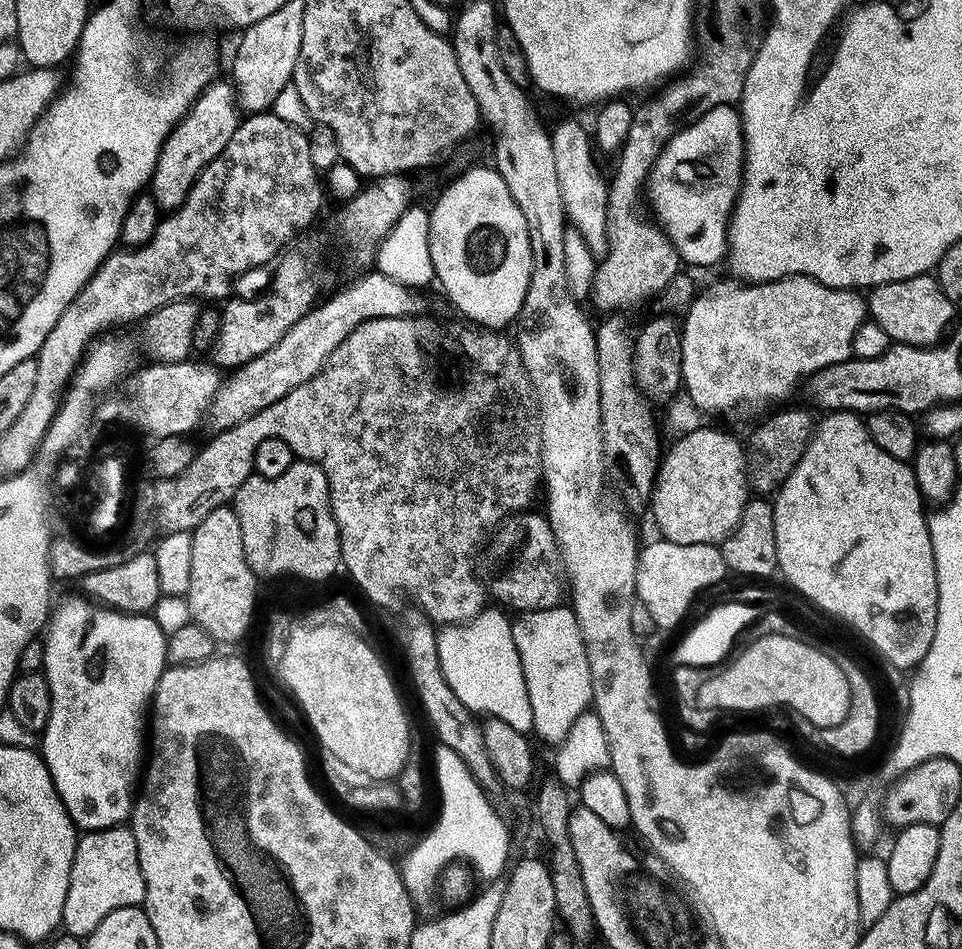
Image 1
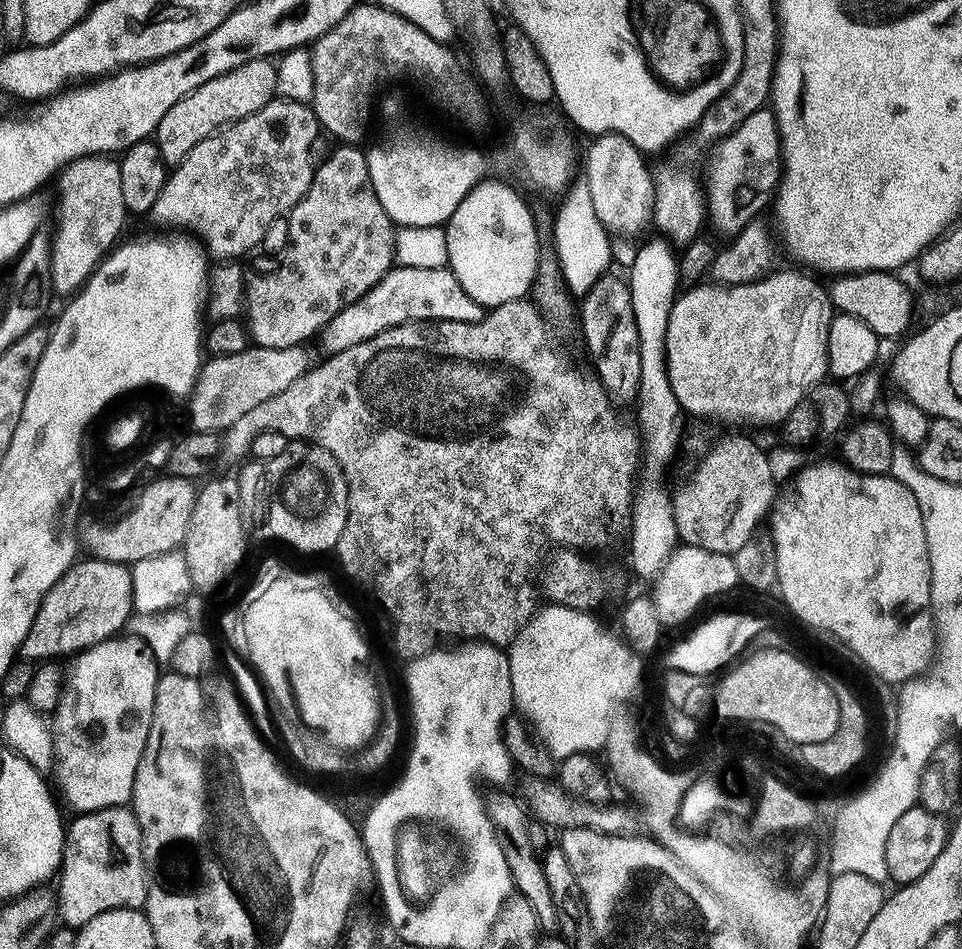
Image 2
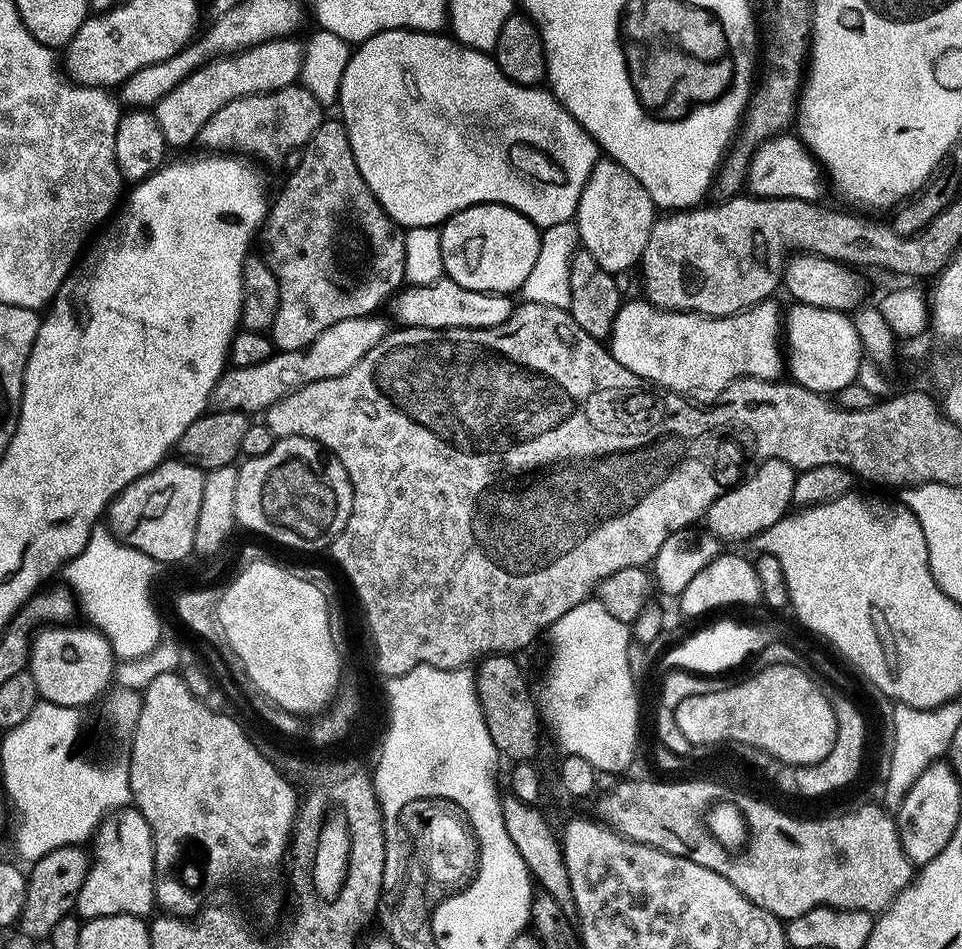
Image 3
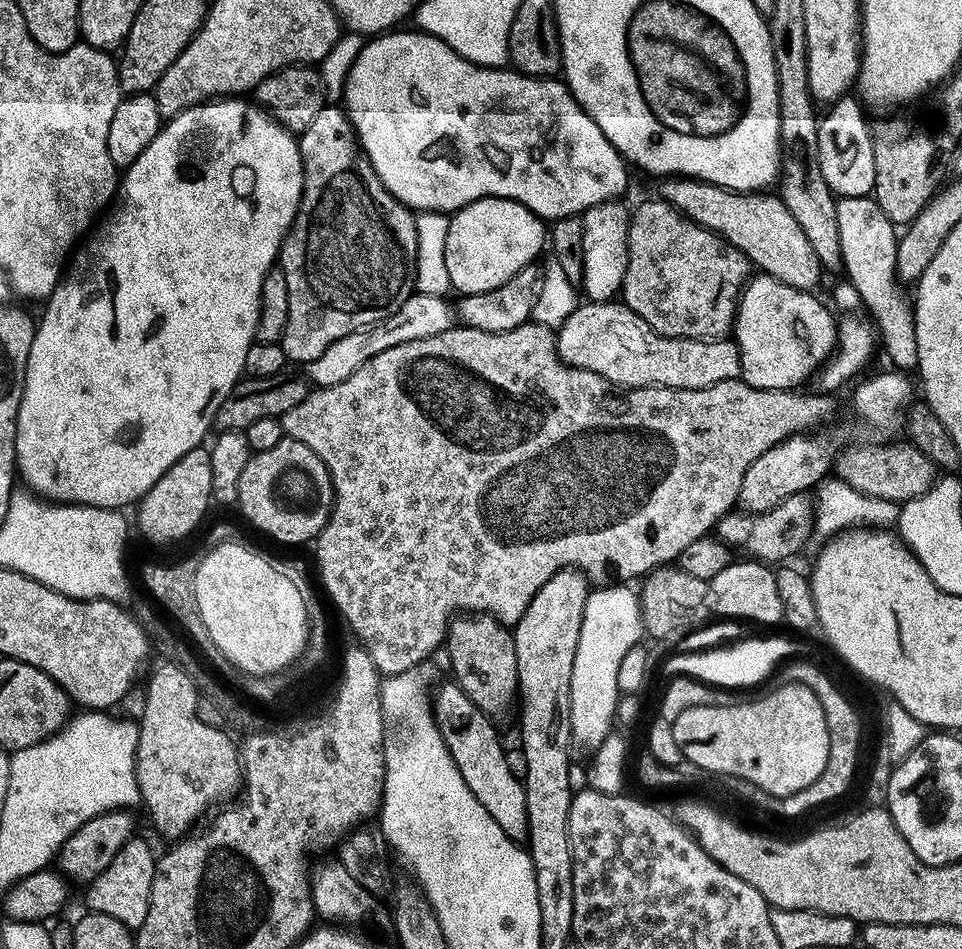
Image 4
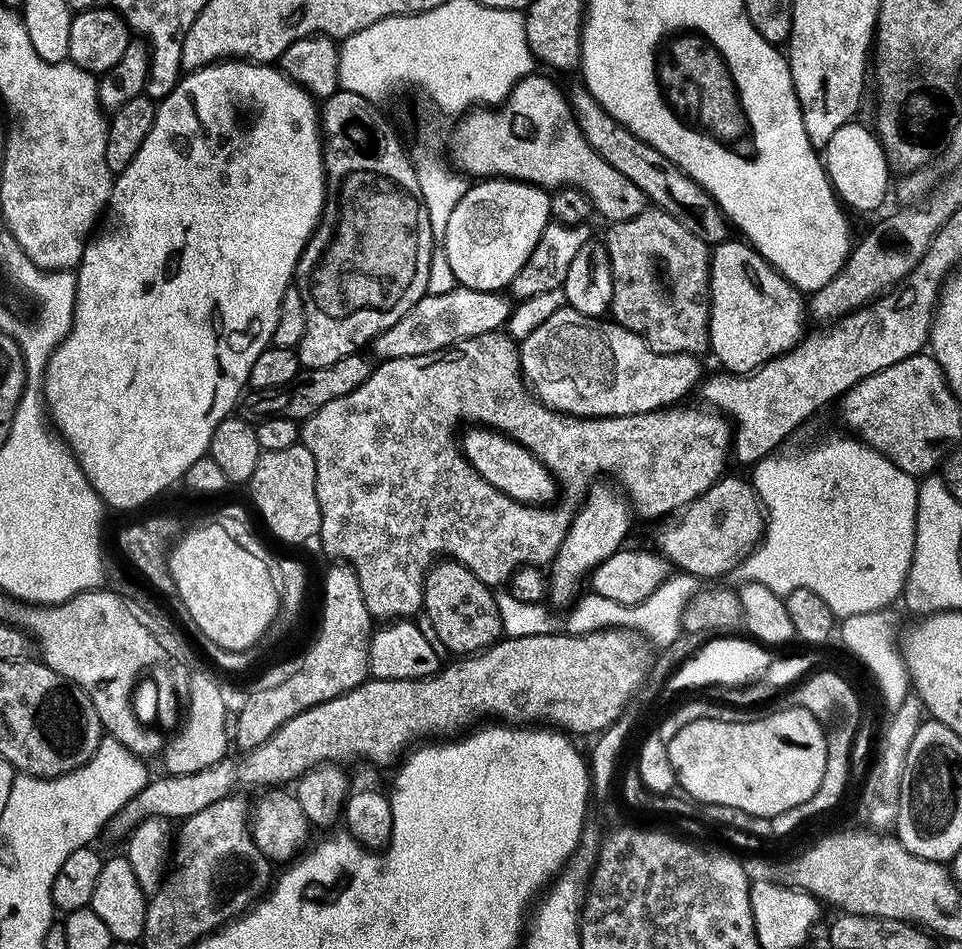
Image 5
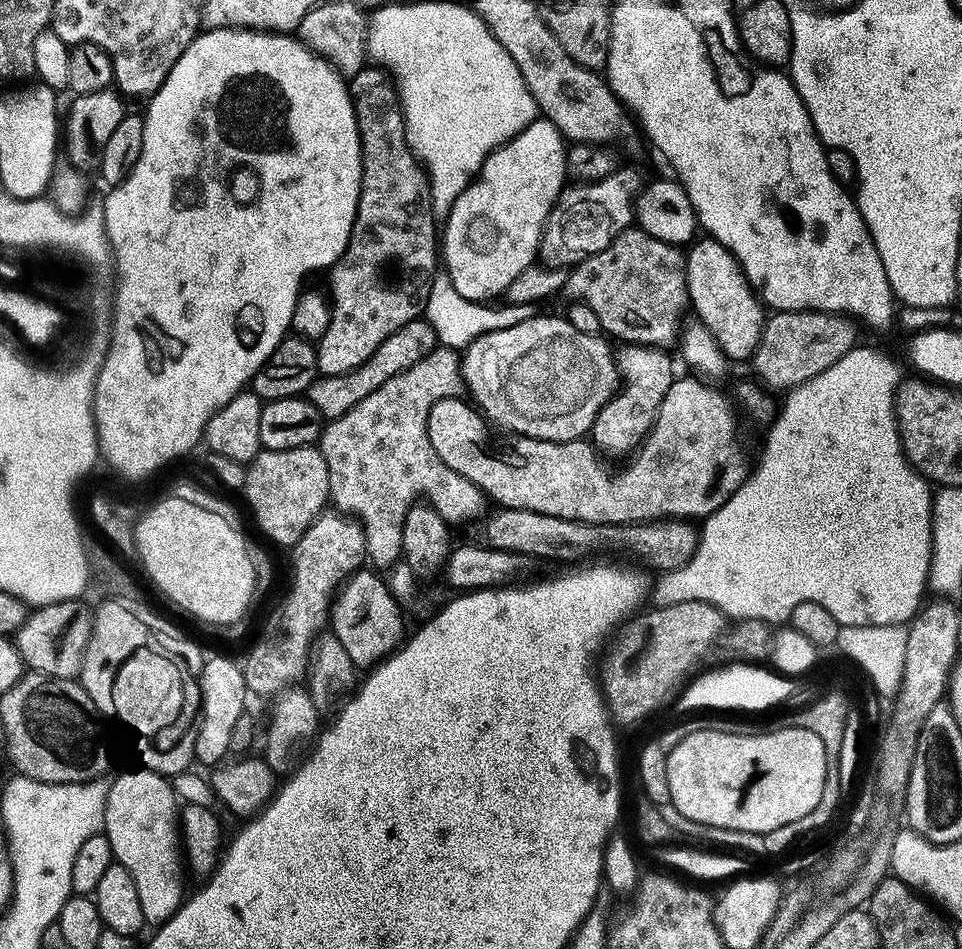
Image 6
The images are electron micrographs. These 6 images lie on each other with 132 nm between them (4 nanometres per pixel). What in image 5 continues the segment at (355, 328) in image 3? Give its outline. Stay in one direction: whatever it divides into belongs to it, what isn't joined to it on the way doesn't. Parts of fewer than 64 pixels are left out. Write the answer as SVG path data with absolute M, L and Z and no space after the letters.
M455 286L448 293L426 294L394 326L373 338L370 352L377 361L410 358L437 352L457 344L459 340L475 340L482 334L501 331L512 316L514 304L503 291L483 292Z

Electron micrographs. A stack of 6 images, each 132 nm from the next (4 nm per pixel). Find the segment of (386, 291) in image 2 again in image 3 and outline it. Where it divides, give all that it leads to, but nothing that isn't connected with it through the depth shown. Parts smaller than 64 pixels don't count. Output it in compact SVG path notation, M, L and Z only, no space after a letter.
M441 278L428 285L401 287L390 301L391 319L406 328L493 328L502 326L502 322L510 318L514 307L512 299L502 292L466 290L466 286L458 286L458 282Z

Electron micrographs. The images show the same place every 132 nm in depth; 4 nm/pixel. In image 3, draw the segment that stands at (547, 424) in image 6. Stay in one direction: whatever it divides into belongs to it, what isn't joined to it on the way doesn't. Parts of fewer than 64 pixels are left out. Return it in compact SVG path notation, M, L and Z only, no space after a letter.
M637 298L629 302L621 303L618 314L614 318L614 326L610 337L610 351L612 357L626 366L626 370L634 370L642 378L646 378L650 383L657 384L659 388L668 388L672 392L681 394L693 394L692 392L716 392L723 393L724 389L736 380L751 378L753 380L779 380L786 368L786 356L782 351L782 308L775 304L775 299L763 300L761 304L756 304L753 308L748 308L744 312L739 312L733 316L699 316L696 312L666 312L659 308L653 308L647 300Z

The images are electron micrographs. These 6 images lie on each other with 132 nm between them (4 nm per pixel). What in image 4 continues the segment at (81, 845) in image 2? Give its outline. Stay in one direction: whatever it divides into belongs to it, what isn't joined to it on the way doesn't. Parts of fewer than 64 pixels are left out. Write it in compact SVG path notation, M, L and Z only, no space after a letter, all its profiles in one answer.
M139 838L128 840L126 846L122 846L122 850L118 850L114 862L110 862L110 866L106 866L106 870L102 870L102 874L97 880L93 880L91 884L87 885L89 904L87 907L98 914L118 918L118 922L122 922L127 928L133 930L140 928L142 922L146 922L146 910L150 910L150 886L154 882L157 859L157 853L152 853L152 848L146 841L139 840Z

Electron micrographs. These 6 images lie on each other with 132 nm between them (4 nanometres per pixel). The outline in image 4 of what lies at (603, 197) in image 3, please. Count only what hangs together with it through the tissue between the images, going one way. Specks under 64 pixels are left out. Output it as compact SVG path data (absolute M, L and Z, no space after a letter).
M608 201L599 204L596 207L588 208L582 214L584 221L584 232L582 238L583 246L583 282L582 290L586 292L585 296L593 303L607 303L611 301L621 291L626 272L626 262L628 261L628 226L631 216L628 206L624 206L621 201Z

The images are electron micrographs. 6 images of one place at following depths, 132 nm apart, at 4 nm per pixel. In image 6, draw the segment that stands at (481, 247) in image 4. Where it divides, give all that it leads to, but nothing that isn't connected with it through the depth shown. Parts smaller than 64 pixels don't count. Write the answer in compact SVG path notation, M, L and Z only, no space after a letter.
M537 118L530 126L526 126L516 135L512 140L506 141L501 148L495 148L480 168L479 174L476 175L475 180L466 186L466 190L462 190L462 194L458 194L458 198L454 202L454 206L450 210L450 214L443 221L444 232L442 228L442 268L448 273L450 280L462 298L468 300L475 300L477 302L491 301L491 296L499 297L510 286L510 282L514 282L514 278L518 278L518 274L522 274L522 270L526 270L526 266L530 266L537 259L540 250L540 239L542 238L542 230L546 218L550 214L552 207L556 205L556 199L560 193L560 189L565 187L566 173L564 167L566 166L566 158L564 157L566 151L566 141L560 135L560 131L556 129L550 121L543 118Z

